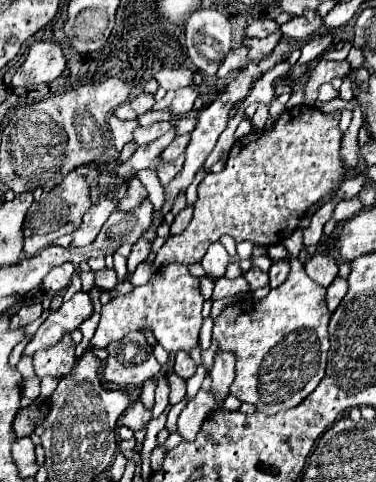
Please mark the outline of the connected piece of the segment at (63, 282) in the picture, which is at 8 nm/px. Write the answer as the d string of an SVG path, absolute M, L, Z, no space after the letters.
M72 263L58 265L44 277L42 287L44 287L46 293L60 293L60 291L64 291L68 287L72 275L74 275L74 265Z

